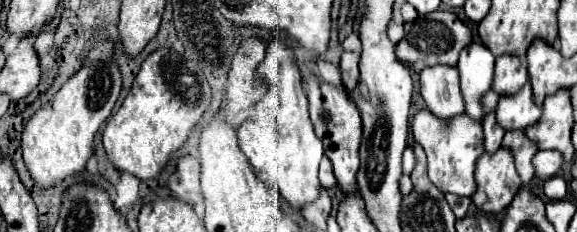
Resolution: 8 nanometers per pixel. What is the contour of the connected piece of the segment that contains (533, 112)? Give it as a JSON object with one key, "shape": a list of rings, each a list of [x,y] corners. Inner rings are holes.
{"shape":[[[529,81],[513,95],[501,95],[497,105],[497,123],[509,129],[525,129],[537,123],[541,117],[541,107],[533,101],[533,89]]]}

